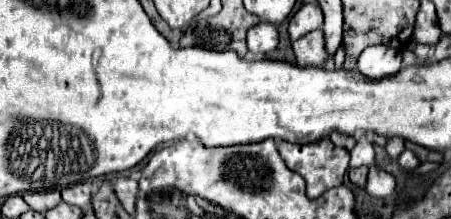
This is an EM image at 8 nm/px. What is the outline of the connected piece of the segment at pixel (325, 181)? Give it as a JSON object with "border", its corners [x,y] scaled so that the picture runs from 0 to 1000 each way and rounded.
{"border":[[[712,635],[712,653],[690,653],[685,671],[667,671],[654,653],[619,653],[619,699],[632,726],[636,763],[645,781],[659,781],[676,836],[681,836],[681,890],[685,900],[707,900],[734,854],[747,854],[761,836],[761,799],[774,772],[774,699],[765,680],[752,680],[734,653],[734,635]]]}

